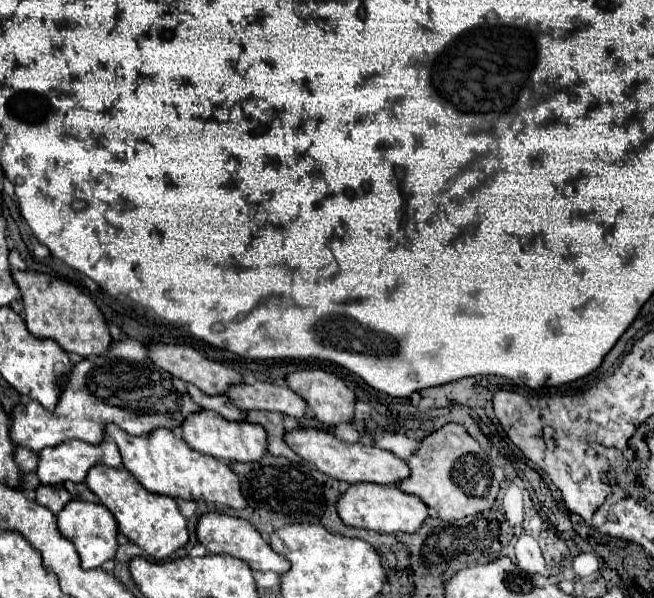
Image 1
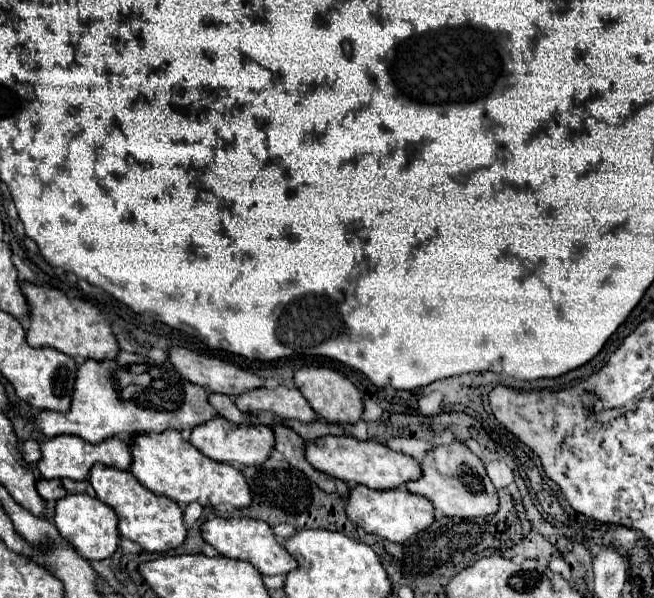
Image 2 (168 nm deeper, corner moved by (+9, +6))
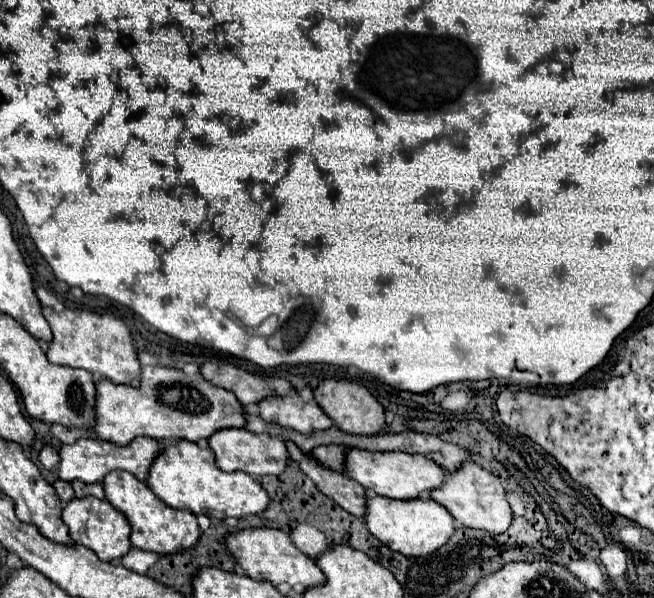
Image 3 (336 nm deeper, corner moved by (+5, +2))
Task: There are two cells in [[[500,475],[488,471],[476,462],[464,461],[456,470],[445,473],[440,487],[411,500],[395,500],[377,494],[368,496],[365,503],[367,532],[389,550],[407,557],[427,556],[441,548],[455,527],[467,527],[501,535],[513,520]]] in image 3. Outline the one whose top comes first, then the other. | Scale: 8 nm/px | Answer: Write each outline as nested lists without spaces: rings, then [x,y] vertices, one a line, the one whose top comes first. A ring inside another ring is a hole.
[[[471,460],[462,462],[452,472],[447,471],[444,483],[429,492],[432,500],[450,512],[457,527],[478,529],[497,535],[506,533],[513,520],[513,512],[506,495],[506,490],[500,482],[500,475]]]
[[[429,493],[411,500],[395,500],[372,494],[365,503],[363,521],[373,538],[386,545],[389,550],[407,557],[424,557],[435,552],[453,536],[456,527],[450,512],[432,500]]]

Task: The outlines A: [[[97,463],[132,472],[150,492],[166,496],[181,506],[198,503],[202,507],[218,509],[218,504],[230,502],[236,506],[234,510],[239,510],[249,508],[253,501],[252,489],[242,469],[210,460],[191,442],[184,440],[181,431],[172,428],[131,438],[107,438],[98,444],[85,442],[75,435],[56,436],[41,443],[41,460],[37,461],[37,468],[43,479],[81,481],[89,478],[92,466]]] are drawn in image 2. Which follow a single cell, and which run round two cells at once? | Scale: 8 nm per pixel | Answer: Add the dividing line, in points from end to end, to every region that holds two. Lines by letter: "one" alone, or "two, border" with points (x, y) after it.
A: two, border (130, 438), (132, 460), (129, 470)

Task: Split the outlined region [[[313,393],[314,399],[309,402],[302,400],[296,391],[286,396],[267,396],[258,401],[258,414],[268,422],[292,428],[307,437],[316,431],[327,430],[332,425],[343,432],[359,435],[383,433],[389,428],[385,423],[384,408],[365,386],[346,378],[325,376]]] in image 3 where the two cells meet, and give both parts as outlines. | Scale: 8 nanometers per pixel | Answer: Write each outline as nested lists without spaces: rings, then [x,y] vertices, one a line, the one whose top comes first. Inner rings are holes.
[[[325,376],[325,379],[314,389],[314,400],[320,405],[326,416],[343,432],[359,435],[374,435],[388,430],[385,423],[384,408],[375,396],[360,384],[348,379],[335,379]]]
[[[294,391],[286,396],[267,396],[258,401],[258,414],[268,422],[292,428],[307,437],[334,425],[314,399],[308,402],[298,395]]]

